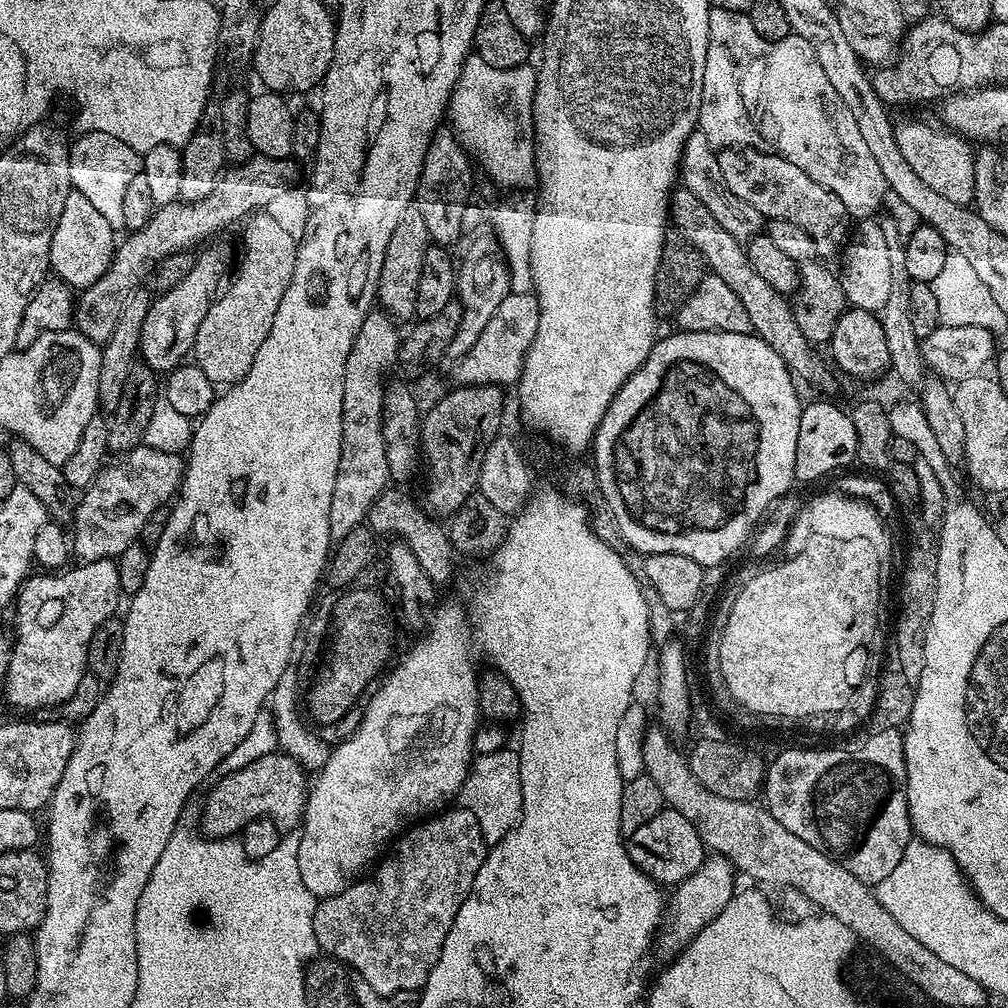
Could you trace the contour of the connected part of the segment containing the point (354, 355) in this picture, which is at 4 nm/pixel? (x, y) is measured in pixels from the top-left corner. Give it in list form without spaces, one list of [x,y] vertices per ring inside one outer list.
[[[383,310],[369,312],[354,346],[346,358],[346,374],[342,390],[342,454],[338,462],[338,478],[334,482],[334,498],[330,498],[330,534],[339,541],[350,530],[367,521],[374,502],[389,487],[386,446],[382,442],[384,390],[388,368],[396,368],[400,355],[402,332],[397,321]]]

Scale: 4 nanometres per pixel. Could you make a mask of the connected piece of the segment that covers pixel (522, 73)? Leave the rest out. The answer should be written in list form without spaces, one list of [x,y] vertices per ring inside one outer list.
[[[475,54],[469,55],[460,72],[460,80],[452,92],[452,99],[446,113],[452,119],[451,131],[474,157],[475,163],[484,167],[484,172],[496,184],[504,188],[528,188],[537,183],[536,179],[536,141],[532,126],[532,103],[536,93],[535,67],[523,64],[517,68],[495,68]]]

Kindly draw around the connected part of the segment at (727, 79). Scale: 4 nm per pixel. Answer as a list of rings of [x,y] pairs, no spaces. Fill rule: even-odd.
[[[709,7],[710,14],[710,34],[708,35],[708,45],[706,46],[706,70],[702,74],[702,102],[700,103],[700,123],[698,131],[706,134],[710,142],[717,150],[725,148],[756,148],[759,152],[769,152],[778,158],[786,158],[786,162],[791,162],[793,166],[798,166],[798,170],[806,170],[814,182],[826,186],[842,202],[842,206],[848,211],[849,217],[864,218],[869,214],[876,214],[883,202],[884,196],[889,195],[888,183],[878,170],[878,162],[874,162],[869,150],[866,148],[865,139],[862,138],[861,131],[858,130],[854,117],[850,114],[850,109],[839,98],[838,93],[826,78],[825,71],[818,64],[818,59],[814,56],[814,49],[806,42],[805,38],[800,38],[790,34],[781,40],[763,40],[754,30],[750,18],[743,12],[726,10],[725,8]]]

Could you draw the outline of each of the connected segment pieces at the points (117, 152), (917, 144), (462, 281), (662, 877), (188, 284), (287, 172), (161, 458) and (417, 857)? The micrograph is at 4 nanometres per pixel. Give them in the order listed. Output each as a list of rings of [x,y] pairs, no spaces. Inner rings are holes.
[[[102,131],[81,133],[76,139],[78,140],[73,141],[70,151],[73,189],[84,194],[84,197],[108,218],[108,222],[115,230],[123,229],[124,198],[134,178],[141,175],[143,169],[141,153]]]
[[[908,120],[905,124],[895,125],[898,150],[902,150],[902,158],[910,162],[910,170],[930,186],[930,190],[942,194],[942,198],[950,198],[950,202],[958,202],[965,206],[973,203],[974,190],[974,148],[965,137],[953,134],[947,127],[935,128],[924,120]]]
[[[486,232],[475,235],[463,260],[459,261],[456,275],[456,298],[463,306],[462,322],[458,324],[453,341],[447,346],[447,357],[457,360],[466,355],[474,343],[478,342],[482,331],[494,316],[494,311],[502,304],[512,291],[510,284],[508,261],[500,248],[500,241],[493,233]]]
[[[667,806],[654,814],[650,822],[638,826],[634,834],[626,837],[626,847],[630,862],[634,862],[634,866],[638,866],[642,874],[646,874],[661,886],[682,883],[686,878],[690,878],[690,874],[694,874],[706,859],[706,847],[698,836],[698,831],[694,830],[689,819],[684,818],[678,810]]]
[[[200,252],[194,262],[194,270],[178,282],[170,290],[160,292],[155,297],[146,314],[146,322],[142,322],[142,338],[140,339],[139,359],[146,363],[157,374],[167,374],[179,364],[185,363],[184,356],[193,351],[198,334],[198,326],[202,318],[206,318],[206,310],[210,310],[212,301],[221,291],[220,279],[229,275],[228,264],[216,252]]]
[[[256,154],[244,164],[229,167],[206,198],[159,205],[142,230],[128,232],[125,240],[123,237],[117,243],[109,269],[93,285],[79,293],[74,317],[75,331],[96,344],[104,345],[110,334],[114,334],[114,326],[118,326],[118,318],[126,302],[139,288],[145,287],[144,279],[155,273],[157,264],[161,264],[170,254],[195,249],[195,244],[218,235],[223,228],[236,223],[239,225],[245,218],[267,209],[264,208],[267,204],[274,203],[295,186],[300,176],[296,165],[297,161],[292,158],[279,160]]]
[[[145,444],[117,460],[120,461],[101,469],[73,511],[72,550],[85,563],[115,559],[126,546],[135,543],[145,522],[179,491],[186,465],[179,453],[154,450]]]
[[[445,807],[413,823],[391,845],[392,856],[385,855],[367,878],[357,880],[338,894],[323,897],[312,915],[317,949],[339,960],[383,996],[412,994],[423,989],[430,970],[440,960],[442,942],[446,942],[446,934],[450,934],[450,926],[454,926],[454,918],[488,855],[489,845],[478,826],[478,818],[469,808],[455,807]]]

